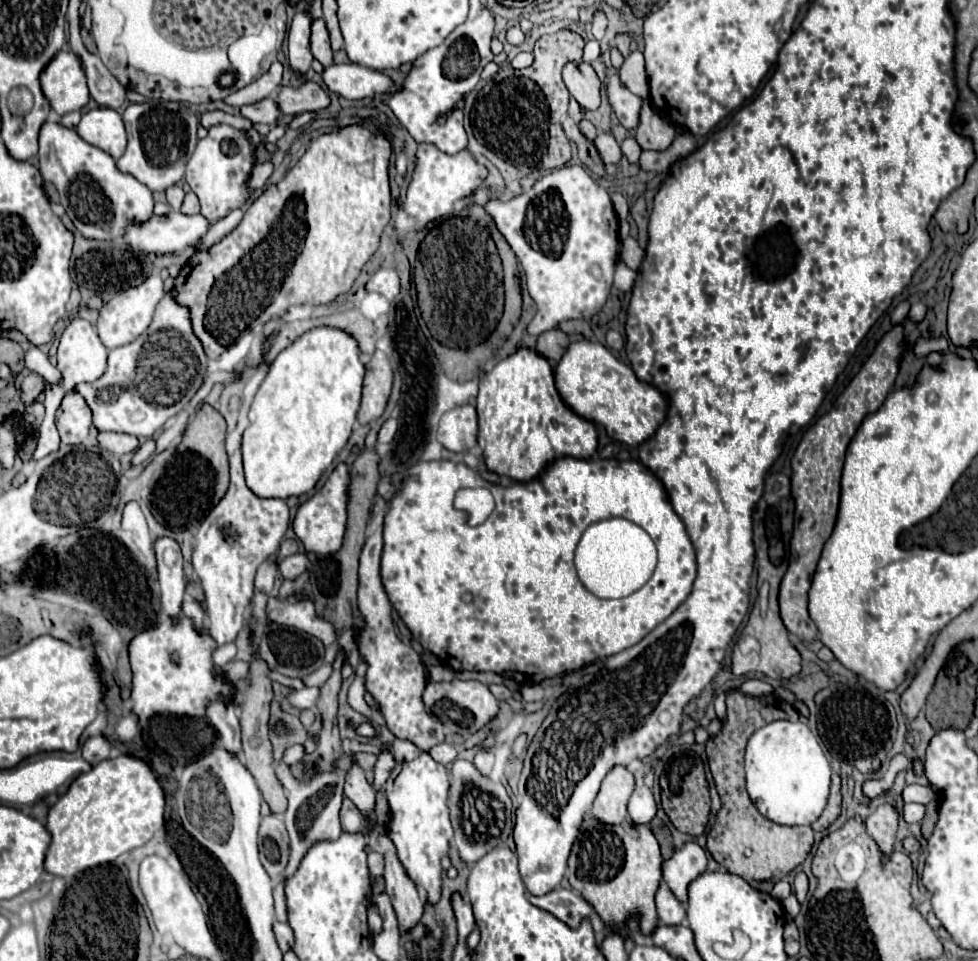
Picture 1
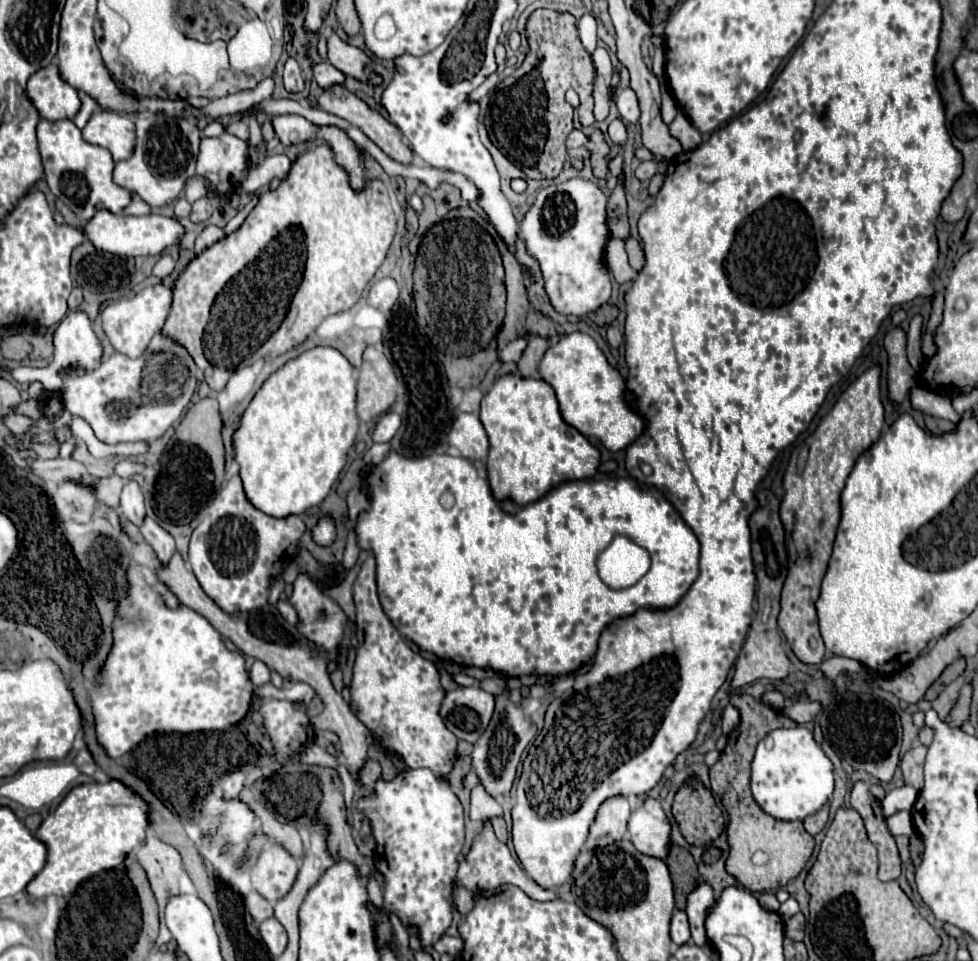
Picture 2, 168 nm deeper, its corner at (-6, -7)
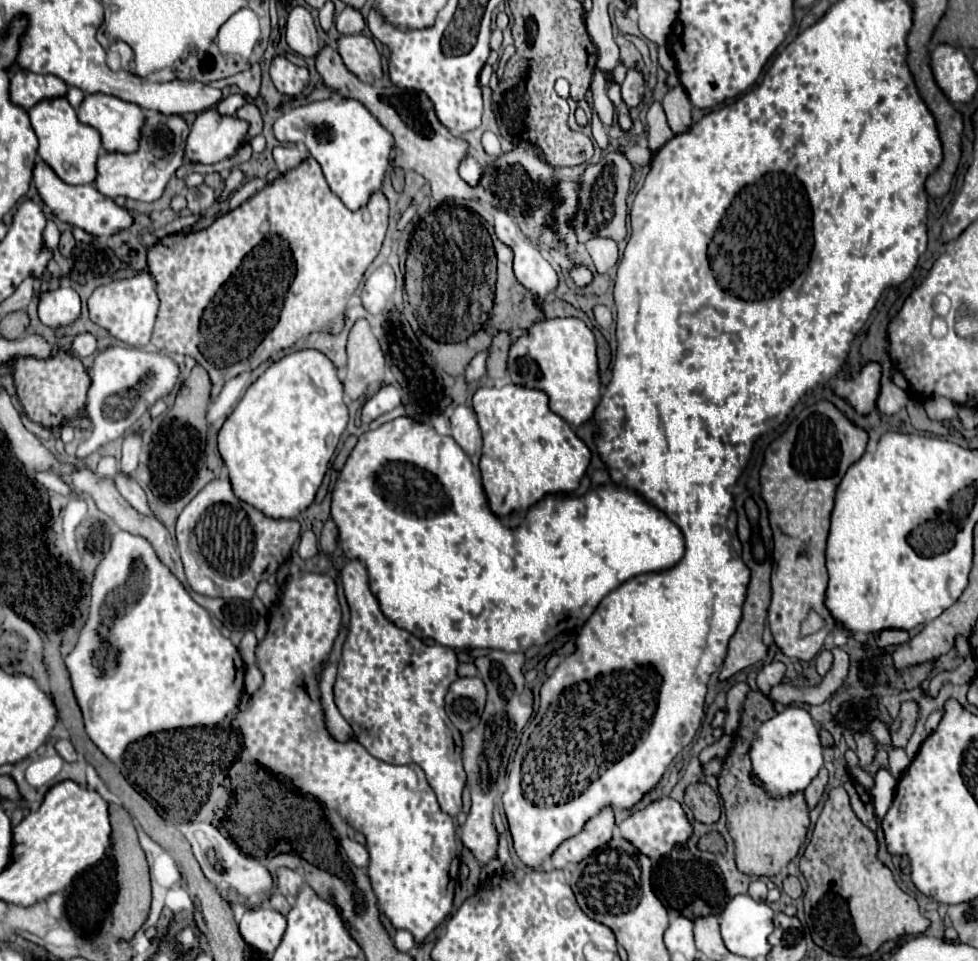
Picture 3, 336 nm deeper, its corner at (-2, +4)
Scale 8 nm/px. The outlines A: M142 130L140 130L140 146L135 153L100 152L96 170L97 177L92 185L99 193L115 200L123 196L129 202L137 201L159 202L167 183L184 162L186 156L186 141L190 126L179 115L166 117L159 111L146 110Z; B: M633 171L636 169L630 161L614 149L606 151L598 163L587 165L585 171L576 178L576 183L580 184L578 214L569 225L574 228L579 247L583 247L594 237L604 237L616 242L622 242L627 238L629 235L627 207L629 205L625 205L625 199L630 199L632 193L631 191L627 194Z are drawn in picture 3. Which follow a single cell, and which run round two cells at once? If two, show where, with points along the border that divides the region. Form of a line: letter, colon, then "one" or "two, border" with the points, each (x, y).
A: one
B: one

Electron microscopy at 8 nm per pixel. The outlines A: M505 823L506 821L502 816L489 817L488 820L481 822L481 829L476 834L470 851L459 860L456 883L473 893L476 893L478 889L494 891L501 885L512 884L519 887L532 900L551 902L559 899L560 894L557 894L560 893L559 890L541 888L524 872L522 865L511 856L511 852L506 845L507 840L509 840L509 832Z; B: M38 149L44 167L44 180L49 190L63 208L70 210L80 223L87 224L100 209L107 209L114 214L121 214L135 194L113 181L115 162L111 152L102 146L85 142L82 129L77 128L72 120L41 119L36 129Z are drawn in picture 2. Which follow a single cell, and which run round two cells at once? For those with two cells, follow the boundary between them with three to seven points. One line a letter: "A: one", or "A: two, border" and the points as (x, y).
A: two, border (488, 820), (495, 836), (505, 843)
B: one

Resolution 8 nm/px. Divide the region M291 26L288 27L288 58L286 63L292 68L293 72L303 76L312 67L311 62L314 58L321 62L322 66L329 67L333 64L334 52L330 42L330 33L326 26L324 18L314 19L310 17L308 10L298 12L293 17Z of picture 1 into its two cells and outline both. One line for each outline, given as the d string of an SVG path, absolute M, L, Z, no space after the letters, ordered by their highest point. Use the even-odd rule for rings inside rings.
M308 10L298 12L288 27L288 58L286 63L293 72L303 76L312 67L314 56L311 52L310 35L312 17Z
M324 18L312 20L310 44L312 55L321 62L322 66L329 67L333 64L334 52Z

